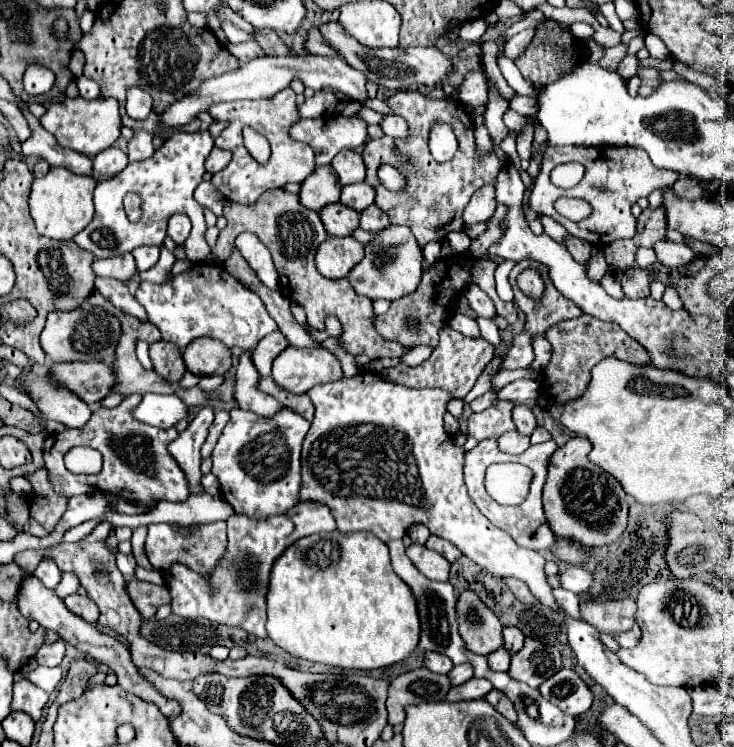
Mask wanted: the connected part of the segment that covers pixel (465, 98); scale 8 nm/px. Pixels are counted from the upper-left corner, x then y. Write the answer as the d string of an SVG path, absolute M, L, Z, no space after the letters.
M481 69L469 71L457 89L457 99L467 107L479 107L487 101L487 83Z

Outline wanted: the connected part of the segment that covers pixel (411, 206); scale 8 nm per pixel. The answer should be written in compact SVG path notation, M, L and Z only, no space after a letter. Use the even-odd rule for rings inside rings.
M397 91L391 97L387 97L385 103L393 113L401 115L407 121L409 135L405 139L393 139L383 135L379 139L369 139L365 143L363 147L363 161L367 167L365 183L373 185L377 191L375 205L387 213L391 223L407 225L421 247L425 247L429 241L443 241L443 237L449 231L453 231L459 225L463 227L463 211L471 195L481 185L493 183L493 175L497 175L497 171L501 171L501 167L505 167L507 161L499 159L495 153L483 155L481 161L475 161L475 137L471 117L459 101L431 99L419 91ZM437 113L443 113L443 121L447 121L449 125L453 125L455 131L457 130L459 151L447 163L437 163L427 147L427 131L431 123L437 119ZM385 163L397 167L403 173L407 187L401 193L391 193L381 185L377 169L379 165Z

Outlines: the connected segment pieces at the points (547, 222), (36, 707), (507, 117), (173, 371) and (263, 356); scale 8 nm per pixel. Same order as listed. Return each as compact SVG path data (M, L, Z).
M541 216L540 221L543 225L544 232L547 233L547 235L558 243L565 245L565 237L568 233L563 226L548 216Z
M21 679L21 681L15 681L15 685L13 685L11 709L23 711L37 721L43 713L43 707L45 707L47 699L49 699L49 693L39 689L35 683L31 683L27 679Z
M509 108L504 116L503 120L505 125L507 125L509 130L514 130L520 132L523 129L523 126L527 120L533 120L533 117L520 115L516 111Z
M165 341L151 343L149 355L151 355L155 371L167 381L175 383L187 373L187 367L185 367L185 361L181 357L181 351L177 347L173 347L173 343L165 343Z
M273 331L271 335L267 335L253 351L253 363L257 367L257 371L267 377L271 375L271 365L273 365L273 359L285 351L285 347L289 347L289 341L287 337L281 333L281 331Z

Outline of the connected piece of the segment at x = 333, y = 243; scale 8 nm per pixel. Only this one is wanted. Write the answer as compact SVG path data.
M329 237L315 255L317 271L327 279L345 277L363 255L363 245L353 237Z

